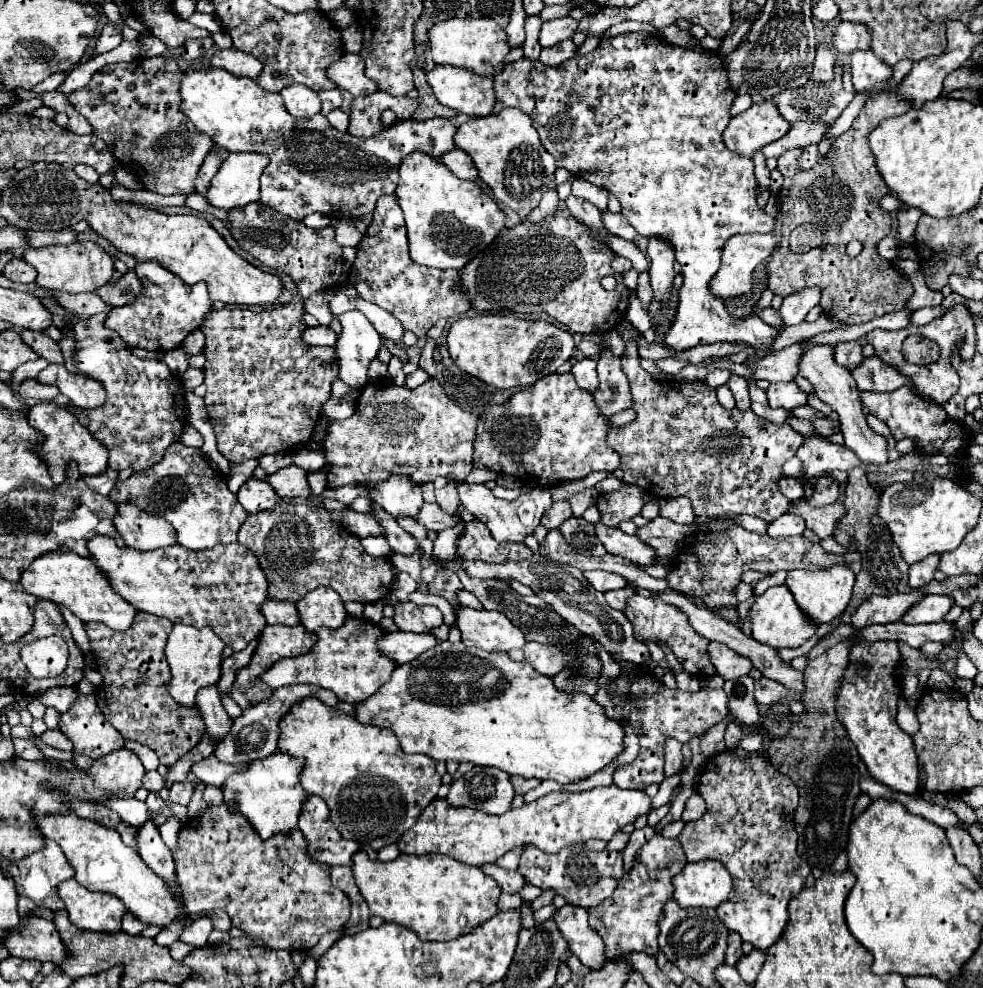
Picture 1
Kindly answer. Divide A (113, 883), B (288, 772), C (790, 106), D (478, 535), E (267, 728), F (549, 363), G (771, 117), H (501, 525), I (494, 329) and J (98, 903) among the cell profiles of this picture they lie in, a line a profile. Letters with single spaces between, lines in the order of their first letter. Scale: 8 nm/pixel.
A
B
C
D
E
F I
G
H
J

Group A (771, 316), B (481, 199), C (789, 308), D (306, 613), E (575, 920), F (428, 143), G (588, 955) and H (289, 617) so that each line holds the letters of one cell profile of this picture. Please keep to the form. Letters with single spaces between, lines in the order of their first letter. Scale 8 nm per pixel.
A
B
C
D
E G
F
H

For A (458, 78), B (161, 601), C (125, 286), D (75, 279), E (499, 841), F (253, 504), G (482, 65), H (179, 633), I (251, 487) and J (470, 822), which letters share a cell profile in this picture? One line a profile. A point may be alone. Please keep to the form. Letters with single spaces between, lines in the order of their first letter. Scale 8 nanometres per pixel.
A
B
C
D
E J
F I
G
H

